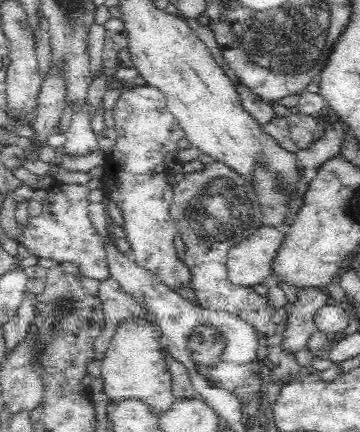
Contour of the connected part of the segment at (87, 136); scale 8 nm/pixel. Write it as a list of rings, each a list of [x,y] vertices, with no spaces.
[[[86,99],[84,100],[84,104],[80,104],[76,110],[74,110],[74,115],[72,116],[72,120],[69,126],[69,130],[64,134],[55,133],[54,135],[50,135],[46,139],[46,145],[50,145],[56,148],[62,148],[64,154],[70,154],[72,157],[83,156],[83,154],[90,154],[92,152],[99,151],[99,145],[97,141],[97,135],[94,134],[92,127],[90,126],[90,121],[92,117],[92,113],[89,111],[89,106],[86,104]]]

